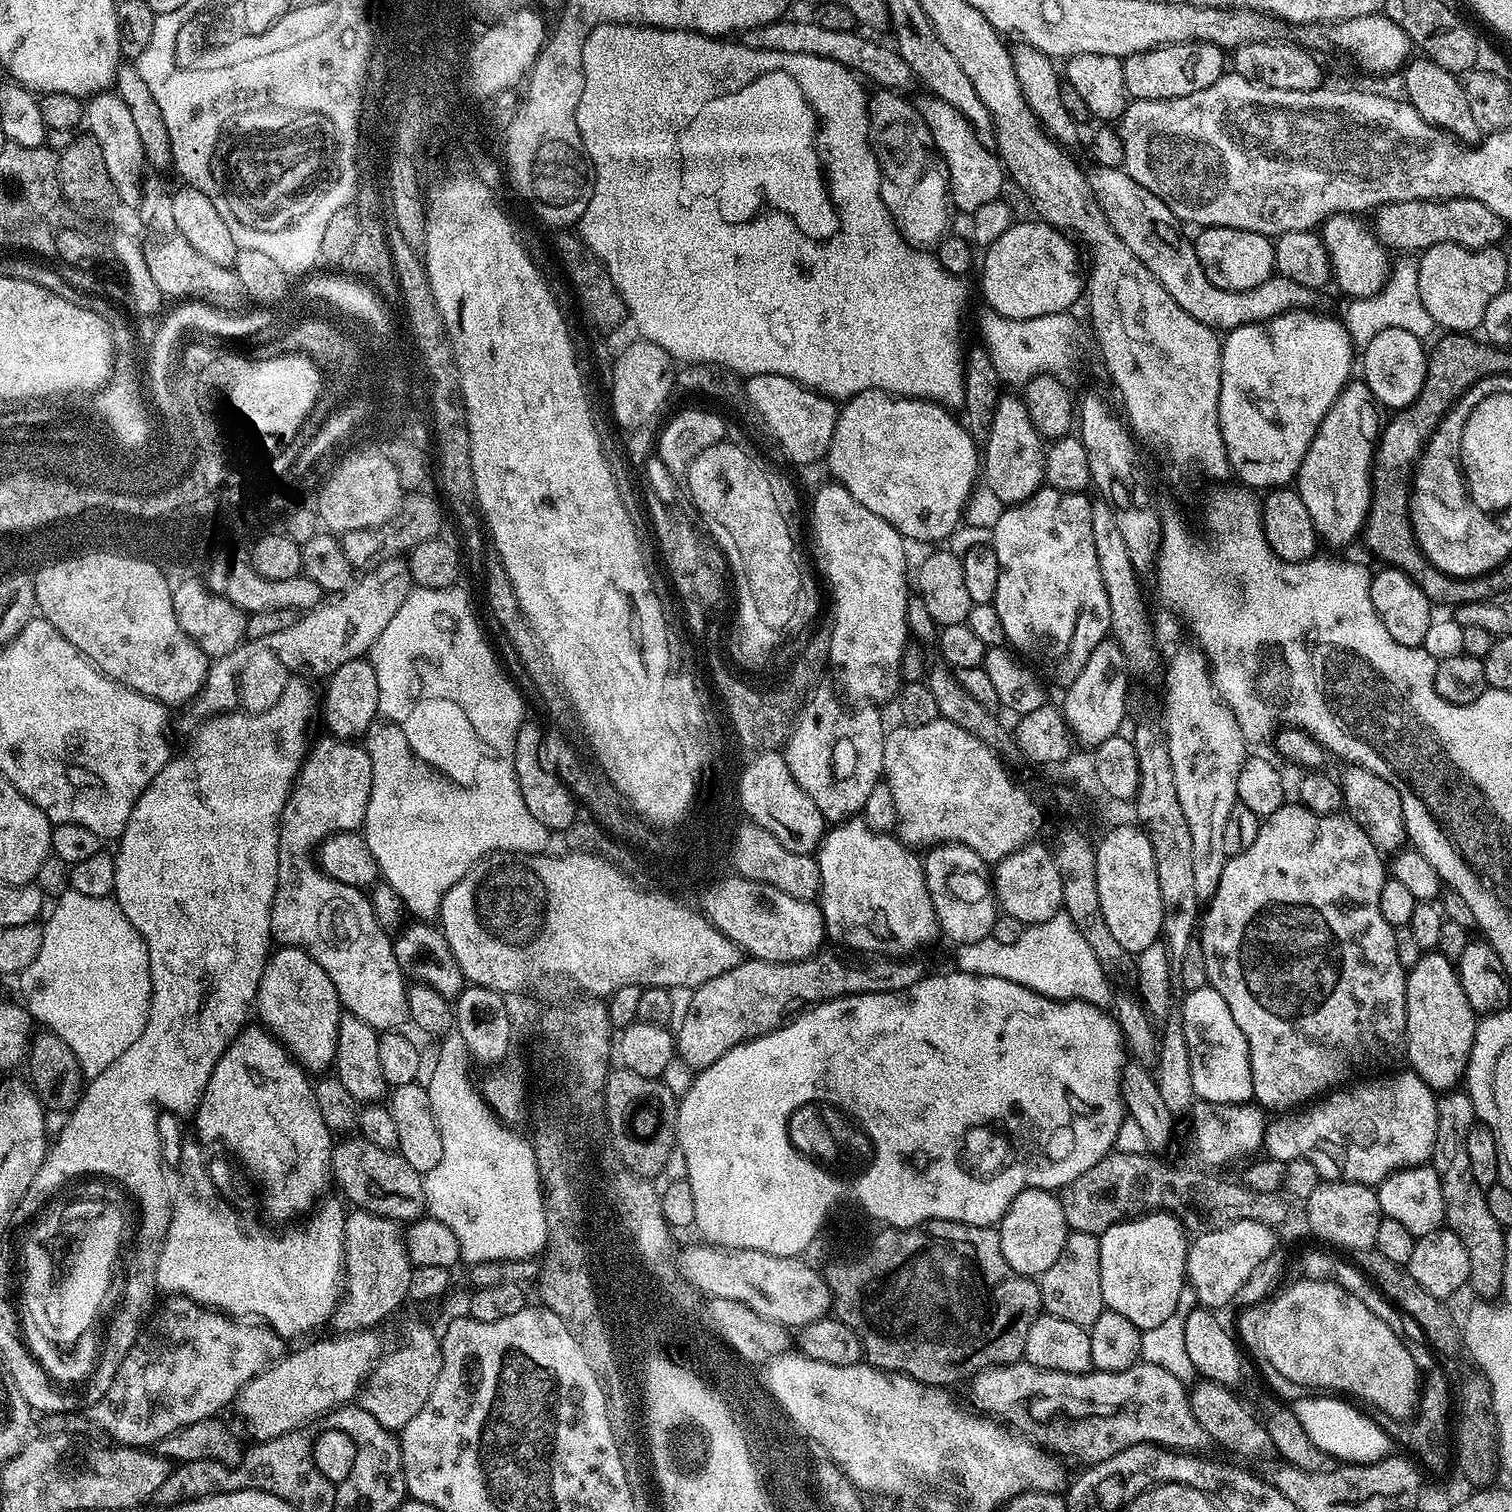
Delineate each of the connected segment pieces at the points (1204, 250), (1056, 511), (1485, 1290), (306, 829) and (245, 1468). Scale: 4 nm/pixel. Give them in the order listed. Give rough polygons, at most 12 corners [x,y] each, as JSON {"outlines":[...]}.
{"outlines":[[[1226,226],[1194,236],[1206,278],[1254,290],[1276,272],[1269,237]],[[1092,500],[990,529],[1005,641],[1067,686],[1112,627]],[[1434,1142],[1444,1219],[1470,1254],[1468,1284],[1499,1297],[1505,1229],[1474,1182],[1466,1142]],[[311,741],[280,815],[272,935],[303,948],[345,1013],[408,1020],[372,901],[320,869],[363,825],[368,749]],[[301,1426],[220,1465],[221,1490],[285,1500],[318,1474]]]}

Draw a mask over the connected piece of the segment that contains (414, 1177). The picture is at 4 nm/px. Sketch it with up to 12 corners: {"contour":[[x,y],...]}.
{"contour":[[363,1138],[332,1145],[347,1203],[397,1222],[425,1215],[424,1177]]}

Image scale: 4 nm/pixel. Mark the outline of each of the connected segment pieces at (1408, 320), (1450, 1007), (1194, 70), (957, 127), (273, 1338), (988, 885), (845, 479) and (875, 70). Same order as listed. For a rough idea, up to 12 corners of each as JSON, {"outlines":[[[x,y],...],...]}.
{"outlines":[[[1419,263],[1393,265],[1380,292],[1355,297],[1344,325],[1363,348],[1388,328],[1426,338],[1436,325],[1418,292]],[[1453,961],[1407,969],[1406,1060],[1432,1091],[1465,1079],[1478,1014]],[[1201,40],[1123,57],[1132,100],[1214,86],[1226,52]],[[939,98],[919,105],[964,214],[1001,199],[1006,168]],[[187,1296],[94,1406],[143,1449],[213,1419],[285,1341]],[[961,844],[929,847],[924,877],[941,933],[989,939],[989,865]],[[843,401],[831,479],[905,541],[946,539],[982,468],[943,404]],[[781,18],[739,33],[745,48],[838,62],[884,90],[903,89],[895,47]]]}

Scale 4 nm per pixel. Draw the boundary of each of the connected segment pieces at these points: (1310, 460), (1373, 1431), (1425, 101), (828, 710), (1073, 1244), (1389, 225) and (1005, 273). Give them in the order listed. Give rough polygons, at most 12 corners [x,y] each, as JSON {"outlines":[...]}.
{"outlines":[[[1349,382],[1322,418],[1294,487],[1317,537],[1366,527],[1382,419]],[[1336,1396],[1292,1404],[1320,1450],[1376,1464],[1393,1437]],[[1433,60],[1402,69],[1408,103],[1475,146],[1482,133],[1463,83]],[[819,688],[782,755],[825,821],[884,774],[876,709]],[[1069,1231],[1039,1276],[1047,1315],[1091,1329],[1106,1310],[1099,1235]],[[1407,200],[1375,209],[1381,244],[1499,245],[1506,225],[1477,200]],[[1039,218],[987,245],[997,316],[1068,312],[1086,288],[1077,245]]]}

